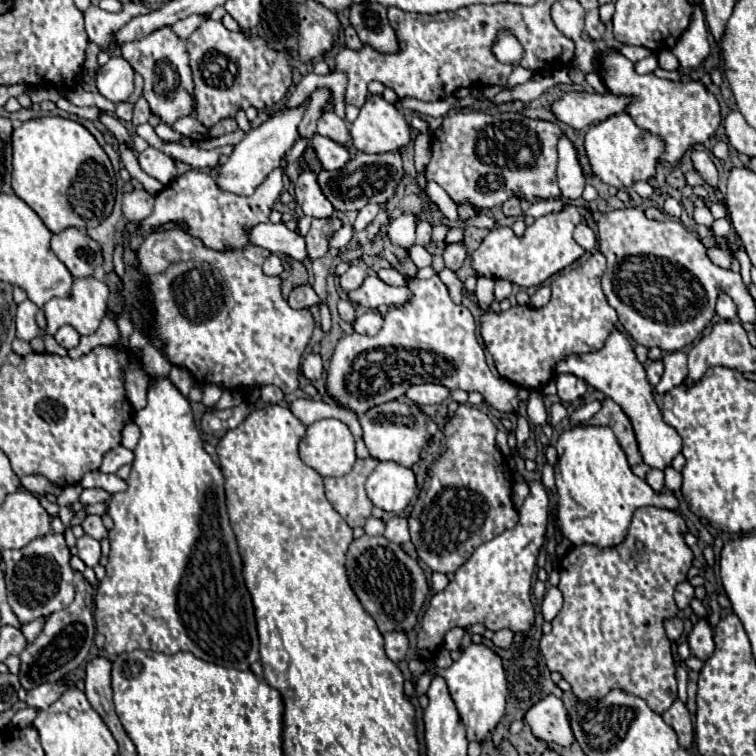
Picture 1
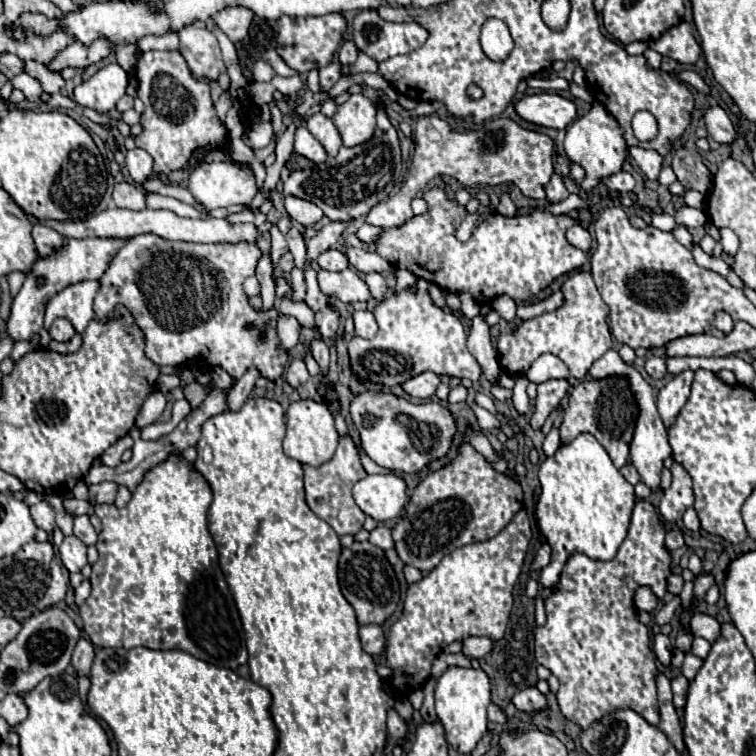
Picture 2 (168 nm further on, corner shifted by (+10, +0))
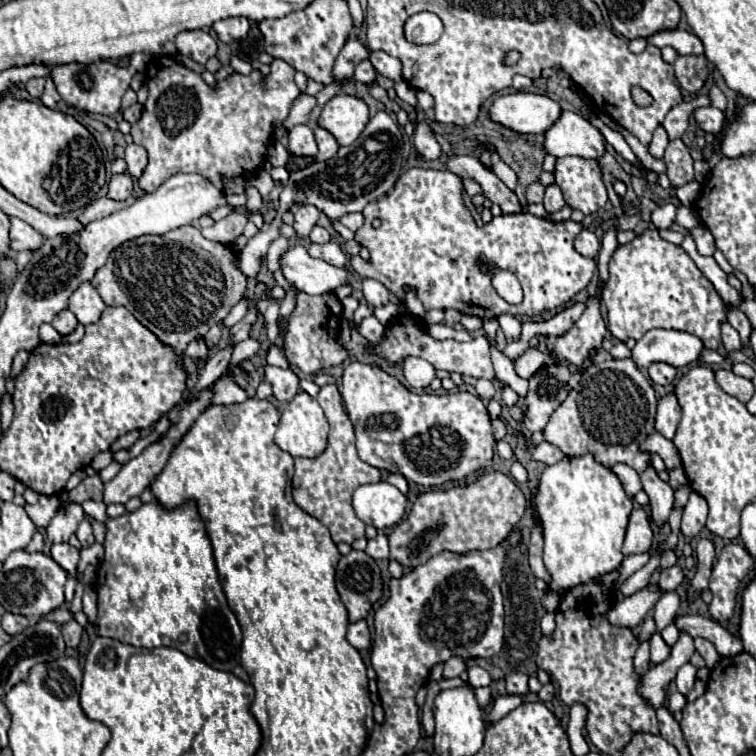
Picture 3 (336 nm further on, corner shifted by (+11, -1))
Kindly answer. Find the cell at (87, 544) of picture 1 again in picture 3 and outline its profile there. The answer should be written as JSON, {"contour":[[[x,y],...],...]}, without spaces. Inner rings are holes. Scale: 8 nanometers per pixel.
{"contour":[[[53,544],[49,550],[49,556],[69,574],[75,574],[77,562],[79,562],[79,550],[75,550],[69,544]]]}

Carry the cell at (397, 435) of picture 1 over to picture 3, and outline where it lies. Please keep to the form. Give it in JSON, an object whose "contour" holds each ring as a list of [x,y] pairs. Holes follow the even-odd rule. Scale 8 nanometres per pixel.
{"contour":[[[351,362],[343,370],[341,396],[355,430],[359,458],[379,470],[401,474],[425,488],[435,488],[491,468],[495,438],[489,414],[481,398],[467,390],[415,394],[381,366]]]}

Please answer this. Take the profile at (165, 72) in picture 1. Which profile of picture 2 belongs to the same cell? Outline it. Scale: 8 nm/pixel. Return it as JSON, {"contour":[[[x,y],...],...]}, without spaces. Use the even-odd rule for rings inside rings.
{"contour":[[[144,51],[144,53],[140,53],[140,57],[136,61],[136,79],[138,79],[138,97],[146,105],[146,111],[140,119],[144,131],[134,141],[136,141],[136,147],[140,147],[152,155],[156,175],[164,175],[164,173],[180,169],[188,161],[188,157],[200,147],[216,149],[228,141],[228,131],[218,121],[214,105],[210,101],[210,85],[192,77],[180,51]]]}

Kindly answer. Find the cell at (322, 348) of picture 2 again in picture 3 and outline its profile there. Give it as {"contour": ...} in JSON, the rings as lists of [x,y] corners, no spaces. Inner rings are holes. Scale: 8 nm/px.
{"contour":[[[335,384],[323,386],[317,396],[317,402],[325,410],[325,416],[331,426],[329,440],[323,454],[315,458],[299,458],[299,456],[295,458],[295,474],[291,480],[293,500],[301,510],[317,518],[331,532],[331,538],[335,544],[339,542],[353,544],[353,540],[365,536],[365,524],[361,524],[361,520],[355,516],[351,506],[351,496],[357,486],[381,482],[381,470],[375,466],[369,466],[357,456],[353,426],[349,416],[343,410],[343,402],[337,386]]]}

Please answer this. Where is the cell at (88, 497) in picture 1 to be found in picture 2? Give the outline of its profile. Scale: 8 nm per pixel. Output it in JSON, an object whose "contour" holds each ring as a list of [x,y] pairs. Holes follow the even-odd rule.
{"contour":[[[98,483],[88,485],[88,501],[90,503],[114,503],[116,497],[116,483]]]}

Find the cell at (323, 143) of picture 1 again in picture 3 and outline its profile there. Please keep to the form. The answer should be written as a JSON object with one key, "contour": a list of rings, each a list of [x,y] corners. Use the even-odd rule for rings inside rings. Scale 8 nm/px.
{"contour":[[[297,124],[289,130],[289,144],[287,150],[295,156],[315,156],[317,154],[317,144],[313,130],[307,124]]]}

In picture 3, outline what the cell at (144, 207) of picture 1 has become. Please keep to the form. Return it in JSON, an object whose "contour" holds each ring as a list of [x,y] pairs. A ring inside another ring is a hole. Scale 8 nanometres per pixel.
{"contour":[[[127,172],[123,174],[113,174],[111,180],[109,180],[109,190],[107,190],[107,196],[111,200],[127,200],[129,196],[133,196],[133,180]]]}

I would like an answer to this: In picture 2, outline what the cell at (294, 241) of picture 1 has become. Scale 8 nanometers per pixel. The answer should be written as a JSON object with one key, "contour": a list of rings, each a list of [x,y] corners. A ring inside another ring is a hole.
{"contour":[[[106,209],[86,223],[70,223],[70,221],[42,221],[50,227],[54,227],[62,237],[74,237],[74,239],[86,239],[86,237],[102,237],[102,239],[130,239],[134,235],[152,233],[168,241],[194,241],[194,243],[256,243],[262,233],[254,223],[228,223],[226,219],[184,219],[178,217],[172,211],[130,211],[130,209]]]}

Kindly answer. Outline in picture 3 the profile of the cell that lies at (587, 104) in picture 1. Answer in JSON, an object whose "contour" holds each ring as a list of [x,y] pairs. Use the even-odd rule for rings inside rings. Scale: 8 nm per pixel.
{"contour":[[[513,92],[497,96],[487,114],[513,132],[543,134],[561,116],[561,106],[543,94]]]}

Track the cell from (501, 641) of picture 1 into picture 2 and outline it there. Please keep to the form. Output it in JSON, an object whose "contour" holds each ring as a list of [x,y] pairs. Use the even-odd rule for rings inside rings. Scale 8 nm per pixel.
{"contour":[[[468,637],[466,641],[464,641],[464,649],[462,649],[462,653],[466,655],[466,657],[474,657],[474,659],[480,659],[480,657],[484,657],[486,653],[490,653],[492,651],[492,645],[494,645],[494,641],[490,639],[490,637]]]}

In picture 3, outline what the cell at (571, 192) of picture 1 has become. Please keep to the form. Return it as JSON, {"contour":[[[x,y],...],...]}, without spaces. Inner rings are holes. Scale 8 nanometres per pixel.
{"contour":[[[555,184],[547,186],[547,190],[545,190],[545,200],[543,200],[543,206],[545,206],[545,210],[547,210],[547,212],[557,212],[557,210],[561,210],[561,208],[565,206],[563,194],[561,194],[561,190],[559,190]]]}

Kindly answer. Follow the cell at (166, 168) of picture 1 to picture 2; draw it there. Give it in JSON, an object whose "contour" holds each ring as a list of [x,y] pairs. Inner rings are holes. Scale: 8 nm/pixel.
{"contour":[[[136,147],[126,153],[126,169],[134,181],[144,181],[152,175],[152,157]]]}

